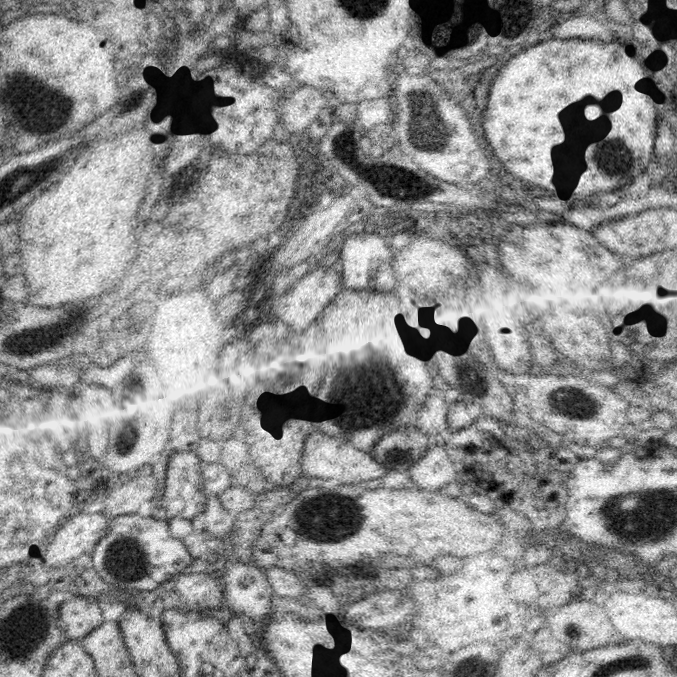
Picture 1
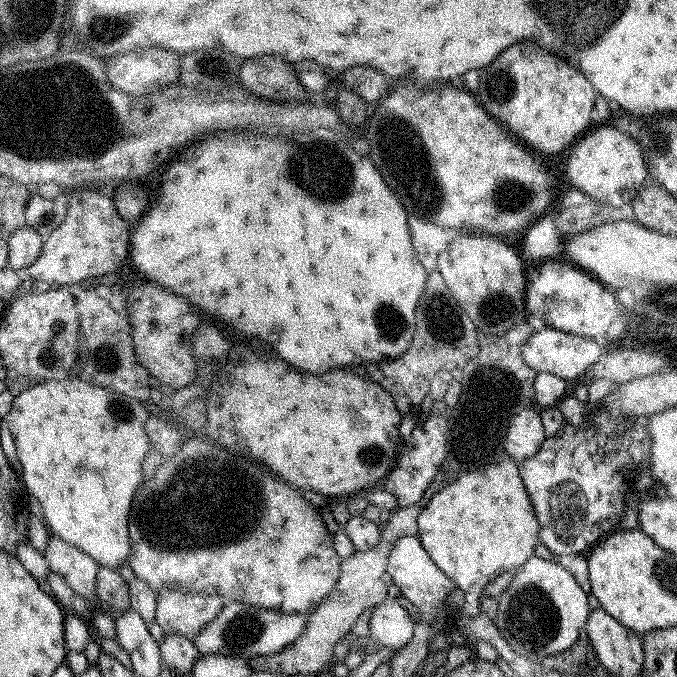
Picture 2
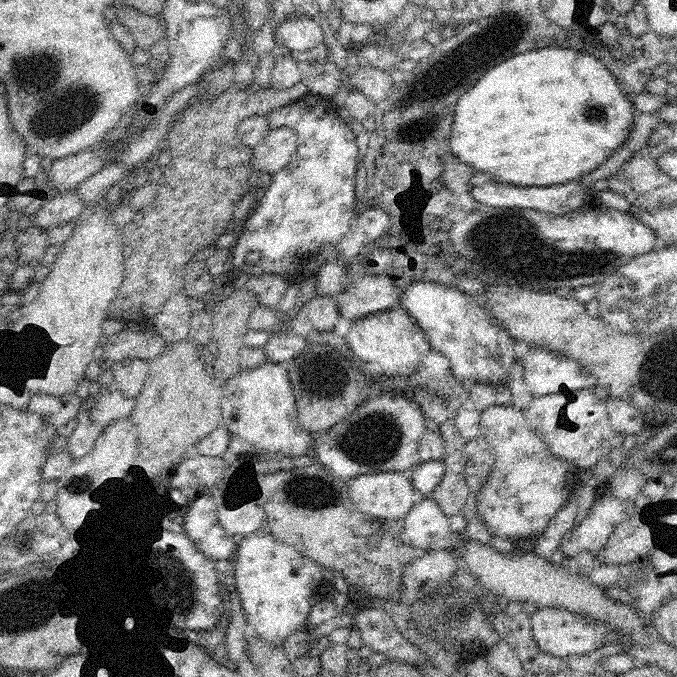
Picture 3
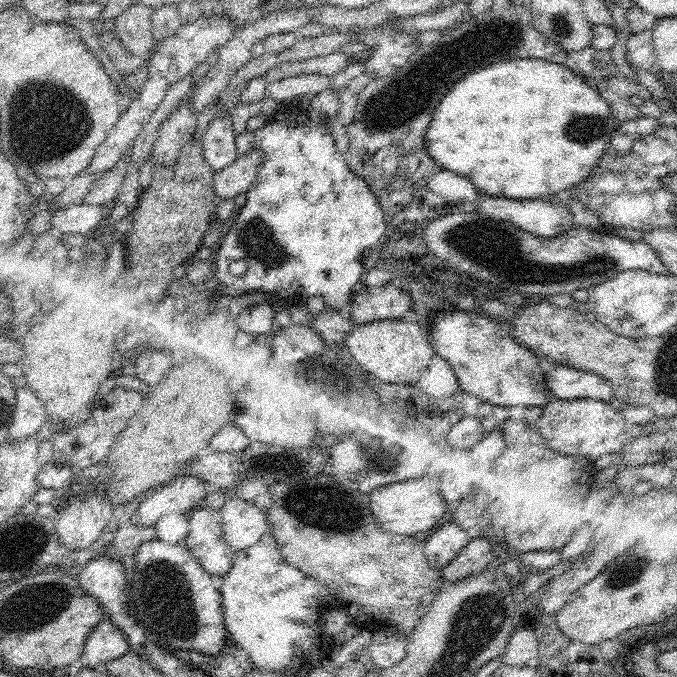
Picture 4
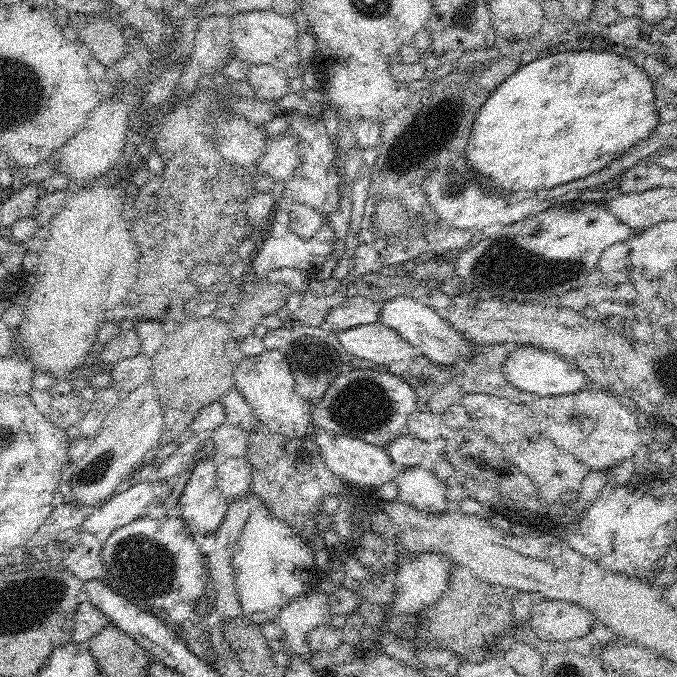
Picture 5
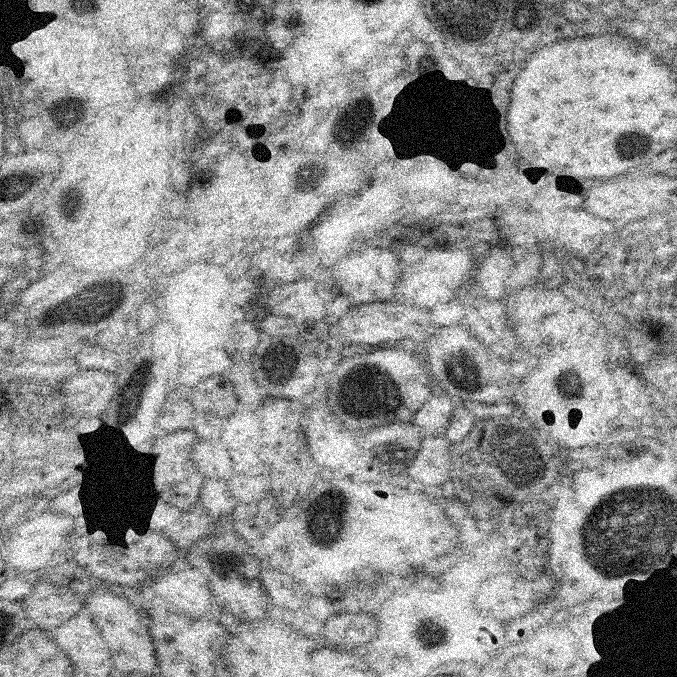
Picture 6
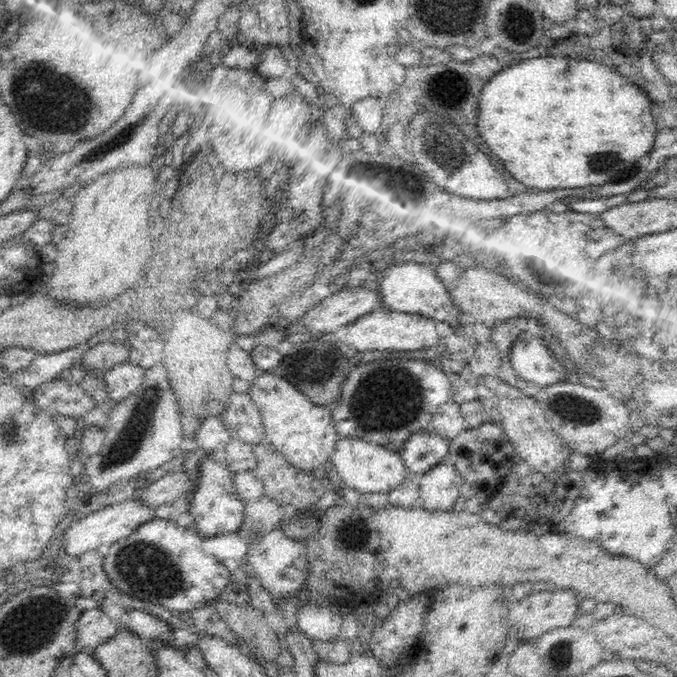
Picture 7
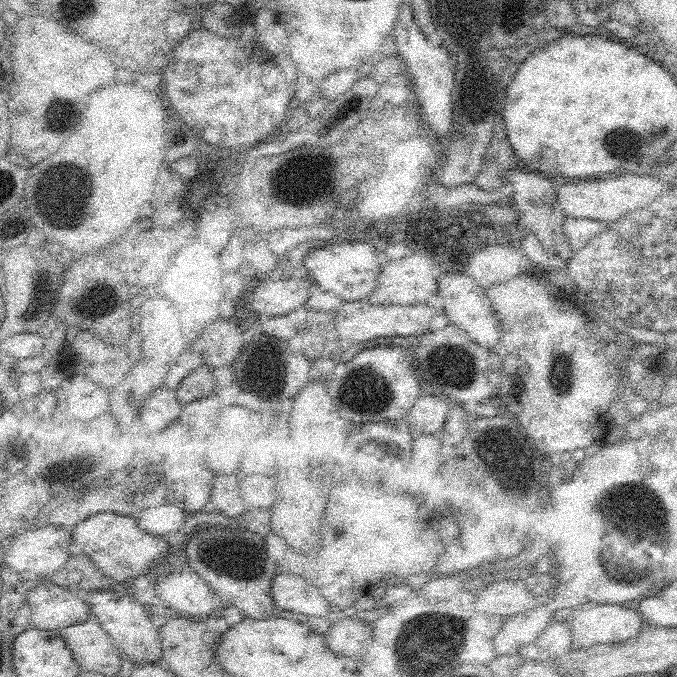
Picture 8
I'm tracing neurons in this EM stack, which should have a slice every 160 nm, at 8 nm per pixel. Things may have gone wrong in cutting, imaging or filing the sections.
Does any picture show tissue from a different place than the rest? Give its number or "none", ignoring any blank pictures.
2

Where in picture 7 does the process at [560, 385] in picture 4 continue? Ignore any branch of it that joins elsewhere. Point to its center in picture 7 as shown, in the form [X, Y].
[535, 364]

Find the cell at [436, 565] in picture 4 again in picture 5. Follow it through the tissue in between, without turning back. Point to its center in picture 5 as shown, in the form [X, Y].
[421, 489]

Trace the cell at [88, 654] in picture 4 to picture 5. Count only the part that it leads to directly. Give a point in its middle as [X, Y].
[88, 621]

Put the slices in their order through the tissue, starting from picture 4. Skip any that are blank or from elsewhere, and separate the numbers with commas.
4, 3, 5, 7, 1, 6, 8

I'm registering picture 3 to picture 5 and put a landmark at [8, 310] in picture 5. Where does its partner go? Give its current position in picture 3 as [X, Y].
[5, 310]

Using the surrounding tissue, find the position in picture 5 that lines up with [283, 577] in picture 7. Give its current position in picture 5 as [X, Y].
[258, 562]

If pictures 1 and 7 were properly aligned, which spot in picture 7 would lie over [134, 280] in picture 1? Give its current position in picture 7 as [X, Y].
[151, 272]

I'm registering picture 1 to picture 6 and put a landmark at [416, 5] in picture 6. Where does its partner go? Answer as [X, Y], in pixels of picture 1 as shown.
[408, 22]

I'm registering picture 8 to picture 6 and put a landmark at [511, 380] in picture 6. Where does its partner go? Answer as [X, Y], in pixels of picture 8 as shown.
[502, 378]

